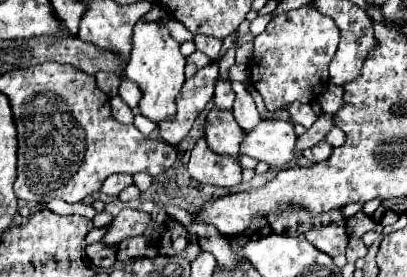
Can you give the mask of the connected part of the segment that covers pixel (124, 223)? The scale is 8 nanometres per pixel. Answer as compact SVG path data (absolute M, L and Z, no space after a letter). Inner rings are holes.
M126 207L114 217L114 221L112 221L112 225L110 225L110 229L102 241L106 245L118 245L120 241L124 241L128 237L142 235L148 229L150 221L152 221L150 213Z

